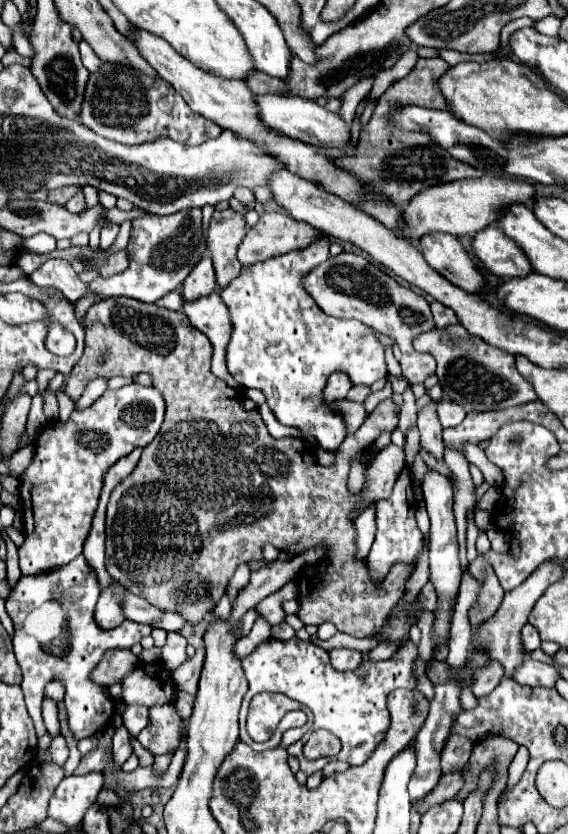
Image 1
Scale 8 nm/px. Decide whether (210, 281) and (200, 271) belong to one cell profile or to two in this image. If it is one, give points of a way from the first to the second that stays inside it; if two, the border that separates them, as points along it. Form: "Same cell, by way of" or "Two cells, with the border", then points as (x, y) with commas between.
Same cell, by way of (205, 280)

